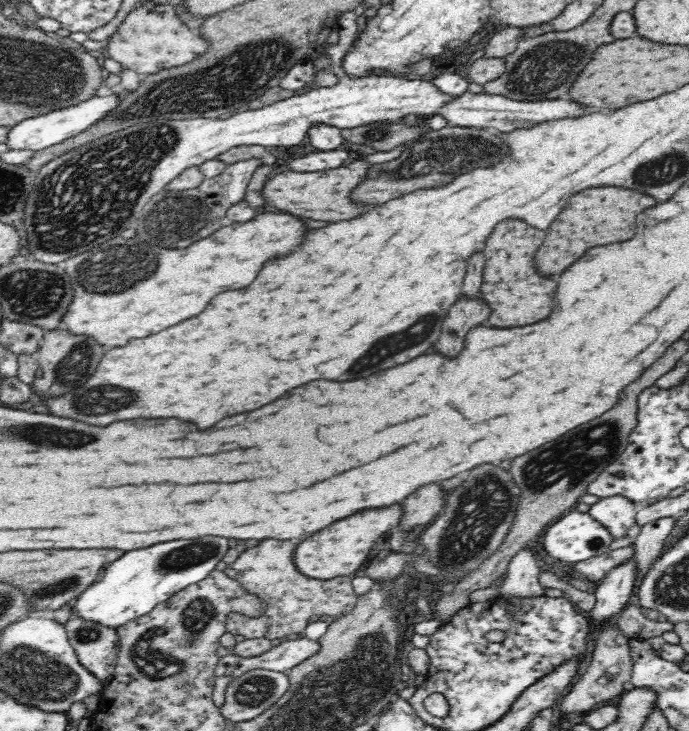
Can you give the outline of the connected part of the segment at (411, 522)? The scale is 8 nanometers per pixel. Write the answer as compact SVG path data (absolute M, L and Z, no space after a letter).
M438 484L418 488L418 492L412 492L404 502L404 522L401 522L399 529L408 531L420 524L428 526L444 504L446 498Z

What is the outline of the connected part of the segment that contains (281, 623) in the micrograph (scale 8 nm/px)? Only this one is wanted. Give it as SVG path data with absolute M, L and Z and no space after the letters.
M260 540L254 548L248 548L240 554L240 558L229 564L224 572L233 579L242 583L242 587L254 595L264 599L266 610L258 618L250 618L243 614L232 612L226 619L227 632L235 636L244 636L246 639L264 638L267 640L302 636L308 620L312 616L346 615L357 603L358 594L352 586L353 576L337 576L333 579L315 579L302 576L294 564L296 542L290 540Z

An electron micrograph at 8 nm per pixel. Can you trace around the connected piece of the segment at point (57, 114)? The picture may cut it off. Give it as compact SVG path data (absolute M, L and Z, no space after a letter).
M115 91L108 96L96 95L95 97L90 97L88 100L80 102L80 104L53 110L52 112L47 112L40 116L30 117L12 127L6 143L8 143L12 149L20 148L20 150L22 150L22 148L28 148L28 150L43 151L45 148L64 142L64 140L74 138L74 136L78 136L80 132L84 132L84 130L92 128L94 124L102 122L106 116L113 113L114 110L120 106L120 102L122 102L122 99L120 99L118 92Z

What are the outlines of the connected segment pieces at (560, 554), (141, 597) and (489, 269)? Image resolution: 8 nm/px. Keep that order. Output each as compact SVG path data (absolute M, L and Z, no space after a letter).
M572 511L551 523L545 549L558 560L579 563L610 551L614 535L590 513Z
M200 536L194 540L170 540L126 552L120 560L112 562L94 586L89 586L73 602L72 615L120 628L124 623L145 615L158 604L166 602L175 592L204 580L228 552L228 540L220 536Z
M510 218L498 224L498 228L488 236L484 246L486 270L480 290L492 308L490 324L500 328L524 326L546 318L554 310L556 282L550 276L542 276L534 266L534 252L542 244L546 232L548 230L532 228L522 218Z

